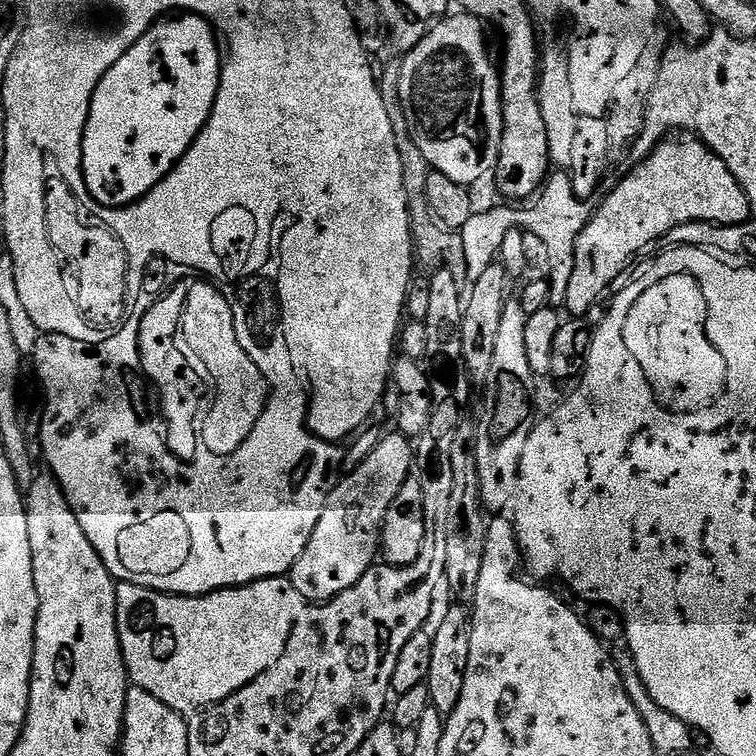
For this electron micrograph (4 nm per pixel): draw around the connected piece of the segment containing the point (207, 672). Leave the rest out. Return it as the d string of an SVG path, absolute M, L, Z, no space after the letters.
M279 576L219 588L199 596L171 595L134 583L117 583L116 633L129 681L181 714L191 714L233 696L272 663L288 640L294 619L294 607L288 596L289 581Z

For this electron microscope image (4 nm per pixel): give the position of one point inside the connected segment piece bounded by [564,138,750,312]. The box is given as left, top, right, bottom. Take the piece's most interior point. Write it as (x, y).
(682, 182)

